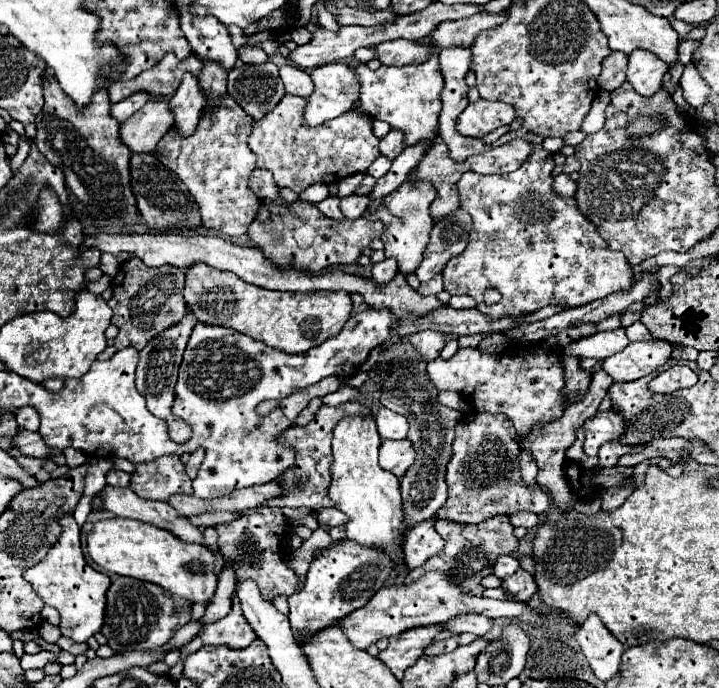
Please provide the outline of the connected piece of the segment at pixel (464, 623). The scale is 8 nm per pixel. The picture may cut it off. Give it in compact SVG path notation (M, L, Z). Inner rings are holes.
M463 614L463 616L457 616L453 618L451 622L445 624L447 630L455 632L455 634L461 634L461 632L473 632L477 636L485 636L485 632L491 630L493 626L493 620L483 616L483 614Z

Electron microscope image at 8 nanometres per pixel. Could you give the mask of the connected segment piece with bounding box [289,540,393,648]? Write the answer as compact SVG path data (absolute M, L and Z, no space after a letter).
M349 540L319 554L309 566L305 586L289 598L289 622L297 646L303 648L305 638L325 630L327 626L339 624L347 614L363 608L369 598L389 582L391 572L393 564L385 554Z

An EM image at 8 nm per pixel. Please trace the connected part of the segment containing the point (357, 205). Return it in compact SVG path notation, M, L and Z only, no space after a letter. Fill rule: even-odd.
M355 194L344 197L340 201L340 209L346 218L355 220L367 209L370 203L368 196L357 196Z

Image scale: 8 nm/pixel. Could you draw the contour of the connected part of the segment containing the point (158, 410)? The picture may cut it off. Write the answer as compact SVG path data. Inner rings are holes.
M187 314L179 324L171 326L169 330L161 332L159 336L155 336L153 340L147 342L147 346L139 352L139 364L137 364L137 390L145 396L147 400L147 408L151 414L169 420L171 414L171 406L175 400L175 382L177 382L177 372L179 372L179 364L187 346L187 340L191 336L193 326L197 324L193 314Z

